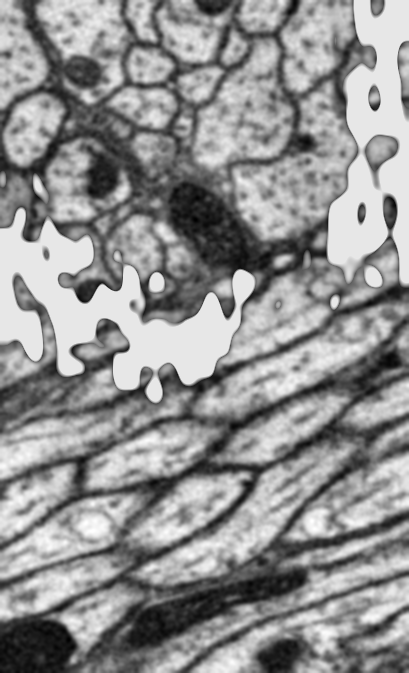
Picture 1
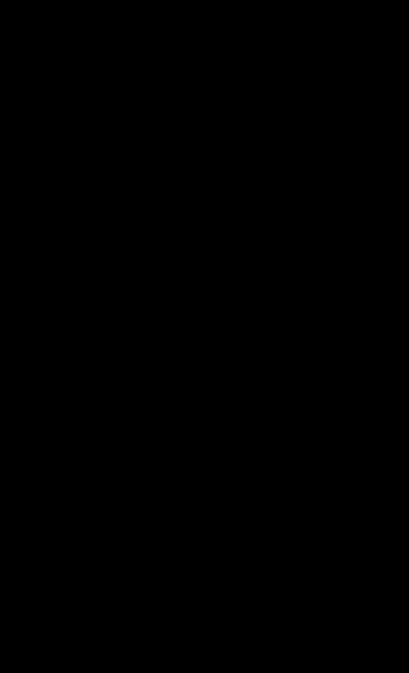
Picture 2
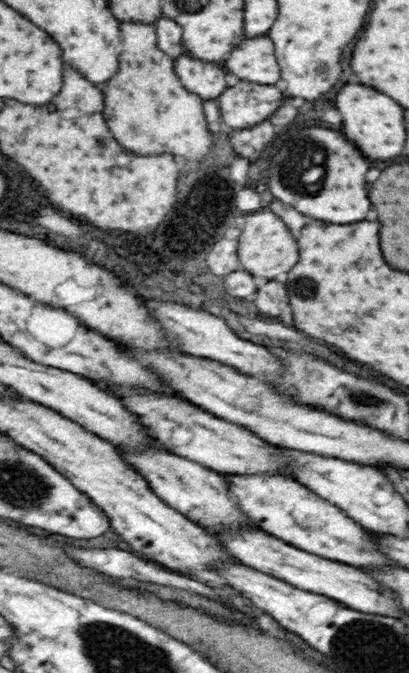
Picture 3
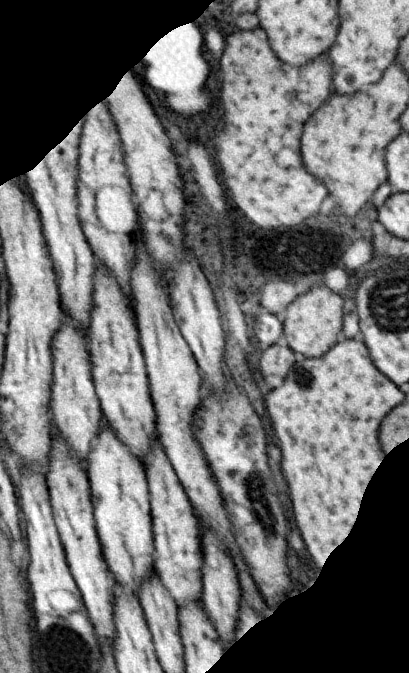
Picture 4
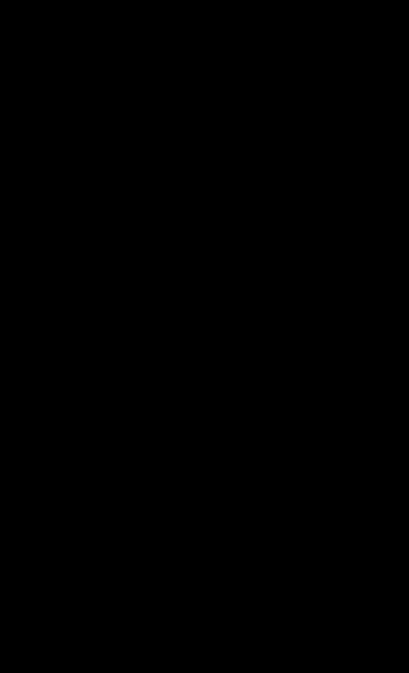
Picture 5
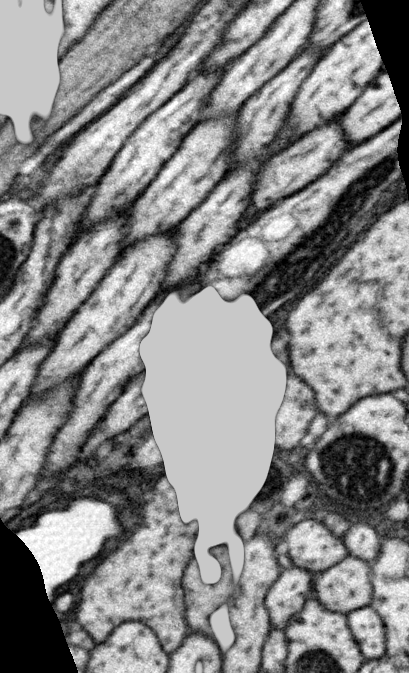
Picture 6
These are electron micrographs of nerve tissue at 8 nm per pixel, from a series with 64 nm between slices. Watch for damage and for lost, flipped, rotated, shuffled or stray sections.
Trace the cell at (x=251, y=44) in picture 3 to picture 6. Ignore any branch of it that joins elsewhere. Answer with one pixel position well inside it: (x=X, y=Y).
(x=347, y=585)

